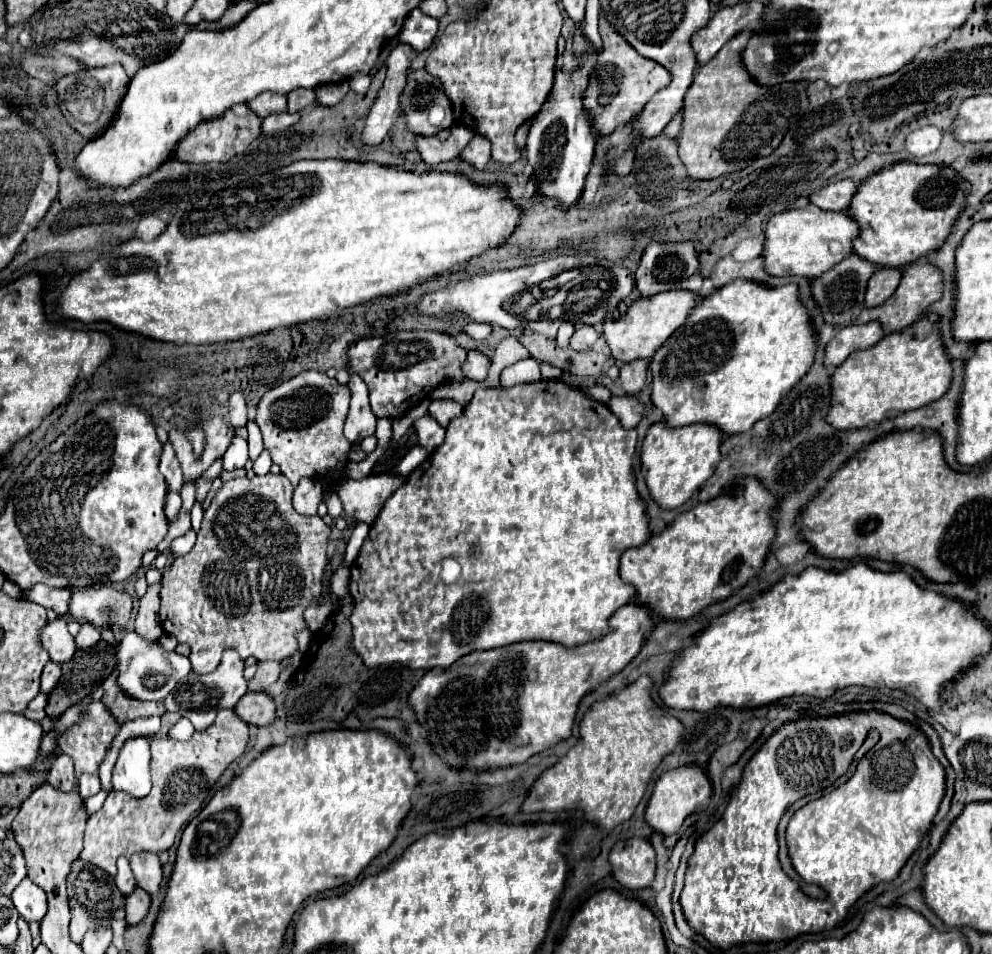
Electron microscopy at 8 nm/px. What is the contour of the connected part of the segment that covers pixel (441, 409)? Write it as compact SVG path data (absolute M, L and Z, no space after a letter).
M448 398L446 400L430 400L428 414L434 416L440 422L440 426L446 428L452 418L462 414L462 406L458 402L454 402L454 400L448 400Z

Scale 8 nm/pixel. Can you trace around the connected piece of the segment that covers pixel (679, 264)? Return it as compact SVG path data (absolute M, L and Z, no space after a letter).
M650 242L636 270L636 288L642 296L676 290L698 270L698 254L692 242Z

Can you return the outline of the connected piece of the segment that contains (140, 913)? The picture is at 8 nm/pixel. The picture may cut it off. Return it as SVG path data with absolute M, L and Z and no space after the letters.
M136 888L128 898L126 898L126 920L128 924L140 924L146 914L150 910L150 896L142 890L142 888Z

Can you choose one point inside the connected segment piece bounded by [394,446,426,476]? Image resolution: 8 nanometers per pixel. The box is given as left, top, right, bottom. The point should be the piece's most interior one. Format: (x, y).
(413, 459)

